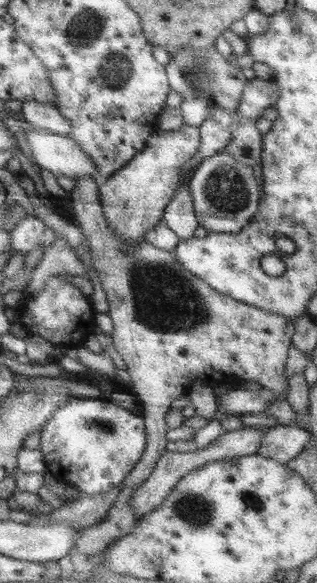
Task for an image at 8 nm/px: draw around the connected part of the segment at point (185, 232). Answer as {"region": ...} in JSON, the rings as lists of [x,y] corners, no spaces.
{"region":[[[185,180],[174,193],[174,197],[170,200],[170,203],[165,206],[165,212],[163,215],[163,222],[182,240],[194,239],[194,232],[199,228],[198,219],[194,213],[194,199],[192,199],[192,193],[190,193],[190,184],[188,180]]]}

